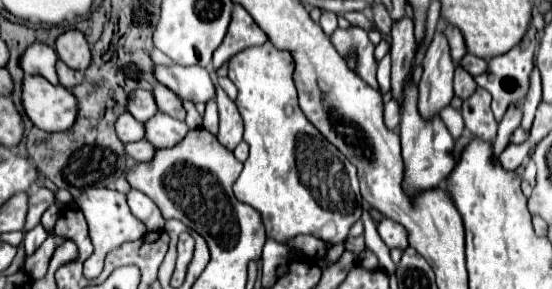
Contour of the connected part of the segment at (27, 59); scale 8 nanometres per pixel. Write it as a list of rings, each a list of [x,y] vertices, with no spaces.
[[[35,42],[33,46],[29,46],[21,58],[21,68],[25,70],[25,74],[41,74],[43,78],[47,78],[51,84],[57,84],[57,64],[59,56],[57,52],[41,42]]]

